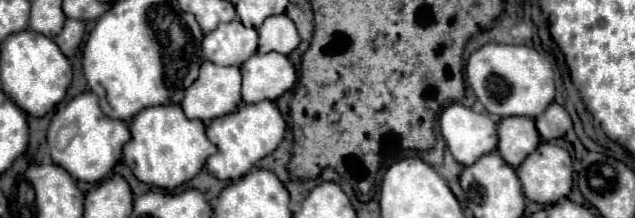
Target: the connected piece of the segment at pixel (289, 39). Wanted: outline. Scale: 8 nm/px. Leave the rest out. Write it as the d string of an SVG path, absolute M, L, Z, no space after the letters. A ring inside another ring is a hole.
M270 16L266 22L258 28L260 34L260 44L258 52L278 52L288 56L298 44L300 44L300 34L294 26L294 22L286 16Z

